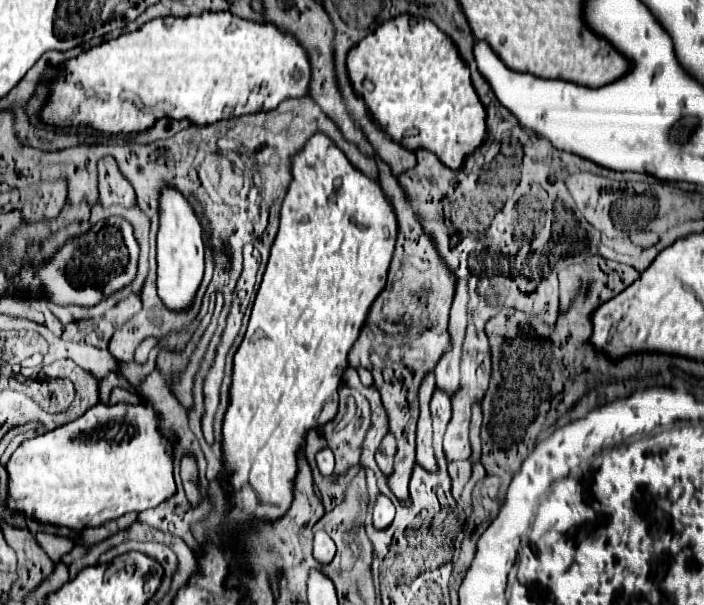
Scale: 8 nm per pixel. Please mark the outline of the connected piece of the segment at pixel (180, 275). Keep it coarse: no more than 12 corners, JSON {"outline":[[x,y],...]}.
{"outline":[[173,185],[159,191],[157,289],[173,311],[203,279],[203,227]]}

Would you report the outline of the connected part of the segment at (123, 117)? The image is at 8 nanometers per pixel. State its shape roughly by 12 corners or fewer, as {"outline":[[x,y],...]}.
{"outline":[[233,13],[61,65],[41,119],[107,133],[271,111],[309,57]]}

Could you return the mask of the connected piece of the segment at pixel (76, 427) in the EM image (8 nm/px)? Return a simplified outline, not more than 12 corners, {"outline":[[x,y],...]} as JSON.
{"outline":[[145,403],[87,409],[7,463],[9,505],[69,529],[175,493]]}

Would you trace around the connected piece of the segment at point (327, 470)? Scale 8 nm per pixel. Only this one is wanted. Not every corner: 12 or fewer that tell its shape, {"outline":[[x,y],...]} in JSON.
{"outline":[[321,449],[317,453],[317,465],[321,475],[333,473],[333,451]]}

